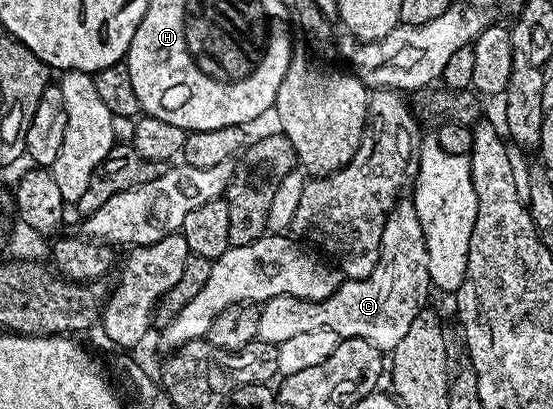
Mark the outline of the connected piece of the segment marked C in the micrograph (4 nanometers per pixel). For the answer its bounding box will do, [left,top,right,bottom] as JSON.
[257,198,432,350]

